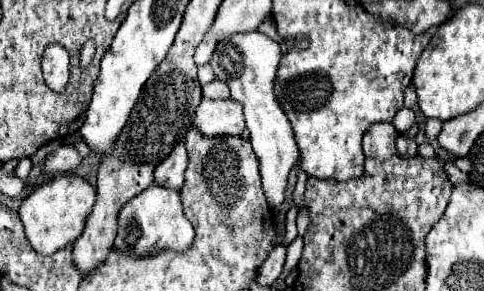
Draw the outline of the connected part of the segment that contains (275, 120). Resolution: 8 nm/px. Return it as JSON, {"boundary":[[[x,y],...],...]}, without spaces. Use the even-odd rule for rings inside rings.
{"boundary":[[[250,31],[250,33],[236,33],[230,37],[230,41],[218,43],[210,61],[216,77],[228,83],[230,97],[244,107],[244,119],[250,131],[250,143],[262,163],[262,171],[260,171],[262,189],[272,207],[276,205],[280,207],[284,203],[288,173],[298,163],[300,157],[290,121],[274,97],[274,79],[280,57],[282,51],[276,41],[272,41],[270,37],[258,31]]]}

